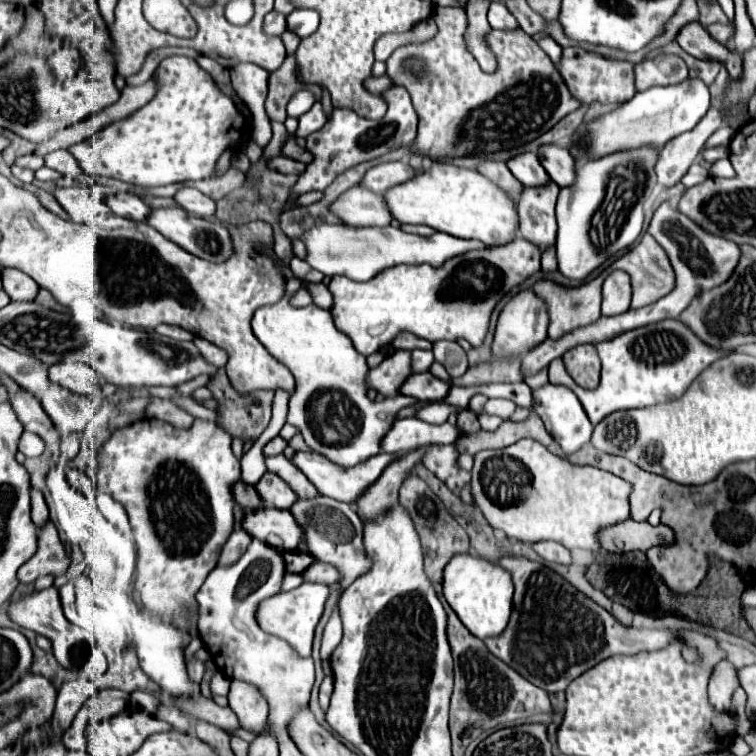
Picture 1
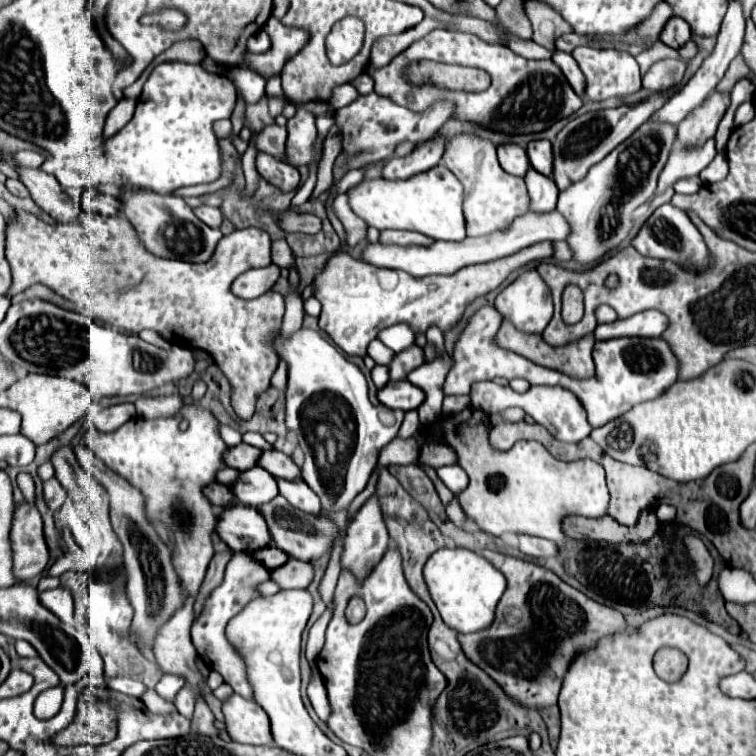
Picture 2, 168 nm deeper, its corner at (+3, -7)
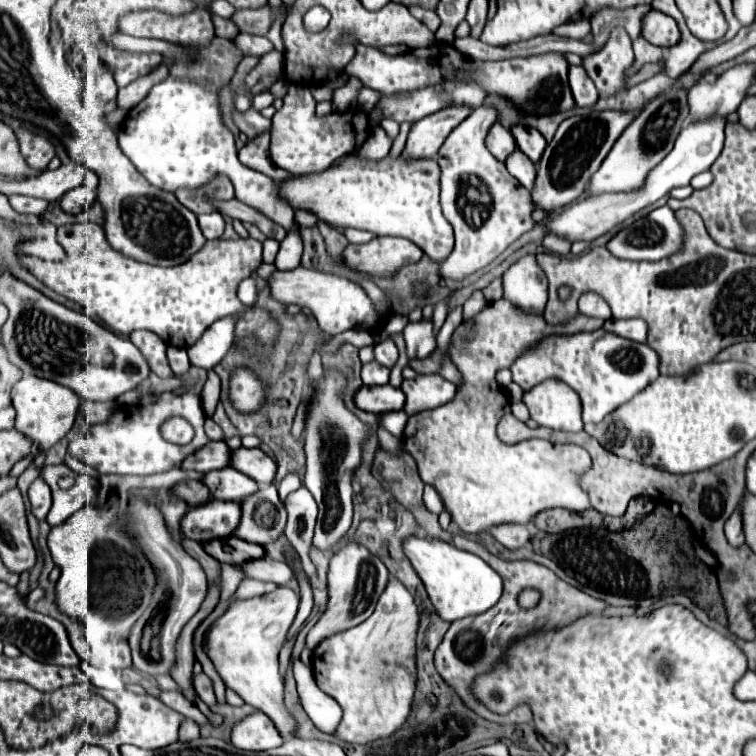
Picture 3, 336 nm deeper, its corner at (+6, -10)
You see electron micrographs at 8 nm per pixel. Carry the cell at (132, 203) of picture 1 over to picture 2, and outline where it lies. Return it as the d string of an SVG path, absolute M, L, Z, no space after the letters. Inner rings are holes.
M95 188L87 190L81 198L81 208L85 212L97 212L97 214L103 214L103 216L117 216L119 208L121 208L121 202L109 194L103 194Z

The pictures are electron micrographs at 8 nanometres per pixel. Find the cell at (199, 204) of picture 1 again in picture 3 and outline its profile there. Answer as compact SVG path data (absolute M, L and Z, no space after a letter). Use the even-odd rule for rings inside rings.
M216 211L206 213L206 215L198 215L198 223L200 223L200 229L206 239L220 239L224 233L224 219Z

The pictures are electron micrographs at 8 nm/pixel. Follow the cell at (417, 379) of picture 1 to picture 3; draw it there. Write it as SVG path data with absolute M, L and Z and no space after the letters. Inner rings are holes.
M362 385L354 393L354 405L362 411L370 411L376 415L388 411L400 411L404 407L404 393L392 385L380 385L380 387Z

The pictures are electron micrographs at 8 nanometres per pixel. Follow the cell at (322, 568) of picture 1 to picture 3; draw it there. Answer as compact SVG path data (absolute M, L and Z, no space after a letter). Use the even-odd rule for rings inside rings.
M268 555L264 559L252 559L252 563L242 563L238 567L244 567L246 579L260 579L260 581L272 581L276 585L284 585L294 577L292 569L284 561L274 561Z

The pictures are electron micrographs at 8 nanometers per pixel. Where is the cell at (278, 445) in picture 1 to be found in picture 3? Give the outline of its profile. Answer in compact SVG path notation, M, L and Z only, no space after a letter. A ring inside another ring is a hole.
M208 441L196 455L188 455L184 463L180 463L180 469L184 471L200 471L208 473L212 469L224 469L230 463L230 449L224 441Z

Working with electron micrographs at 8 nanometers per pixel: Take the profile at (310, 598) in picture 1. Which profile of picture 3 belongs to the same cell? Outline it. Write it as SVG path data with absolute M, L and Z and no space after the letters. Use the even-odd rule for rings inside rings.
M276 587L272 593L252 599L234 599L228 609L212 621L202 645L224 685L236 691L248 705L264 711L276 723L282 737L290 737L296 723L282 701L284 679L278 671L278 653L298 613L298 603L300 597L288 587Z

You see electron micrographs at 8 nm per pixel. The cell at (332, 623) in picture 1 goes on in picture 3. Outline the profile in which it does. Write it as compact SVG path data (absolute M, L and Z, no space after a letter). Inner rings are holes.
M276 485L260 487L256 495L244 499L240 507L242 507L242 517L240 517L240 527L236 527L234 531L236 537L250 543L266 545L284 533L286 509L278 499Z

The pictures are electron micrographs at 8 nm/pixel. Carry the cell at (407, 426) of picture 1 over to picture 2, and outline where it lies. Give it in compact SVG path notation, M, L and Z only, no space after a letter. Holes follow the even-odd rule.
M415 410L405 412L405 420L403 420L397 436L399 436L401 440L407 440L407 438L411 438L411 436L415 434L415 430L417 430L417 412L415 412Z

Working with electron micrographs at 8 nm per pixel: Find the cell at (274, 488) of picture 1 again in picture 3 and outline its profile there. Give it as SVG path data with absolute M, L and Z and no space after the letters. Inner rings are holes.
M224 467L224 471L210 471L208 475L204 475L202 483L212 491L212 497L236 503L240 503L258 489L258 483L254 479L242 475L232 467Z

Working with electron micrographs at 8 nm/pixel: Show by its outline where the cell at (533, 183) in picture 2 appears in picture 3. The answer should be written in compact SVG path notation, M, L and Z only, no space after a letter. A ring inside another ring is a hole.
M512 151L512 155L508 155L508 163L506 169L510 171L512 177L516 177L526 189L532 189L534 179L536 179L536 165L520 151Z

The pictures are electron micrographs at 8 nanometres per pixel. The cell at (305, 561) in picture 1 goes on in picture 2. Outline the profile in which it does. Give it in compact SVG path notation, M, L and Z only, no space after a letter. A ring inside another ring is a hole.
M271 546L271 548L263 548L263 550L259 550L259 552L255 552L253 554L267 570L275 570L275 568L281 568L287 560L289 560L289 556L283 552L283 550L279 550L279 548L275 548L275 546Z

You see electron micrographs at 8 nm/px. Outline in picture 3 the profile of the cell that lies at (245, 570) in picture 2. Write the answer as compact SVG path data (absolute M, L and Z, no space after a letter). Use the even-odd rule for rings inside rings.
M222 565L222 595L220 597L232 597L240 581L244 579L242 571L234 565Z

